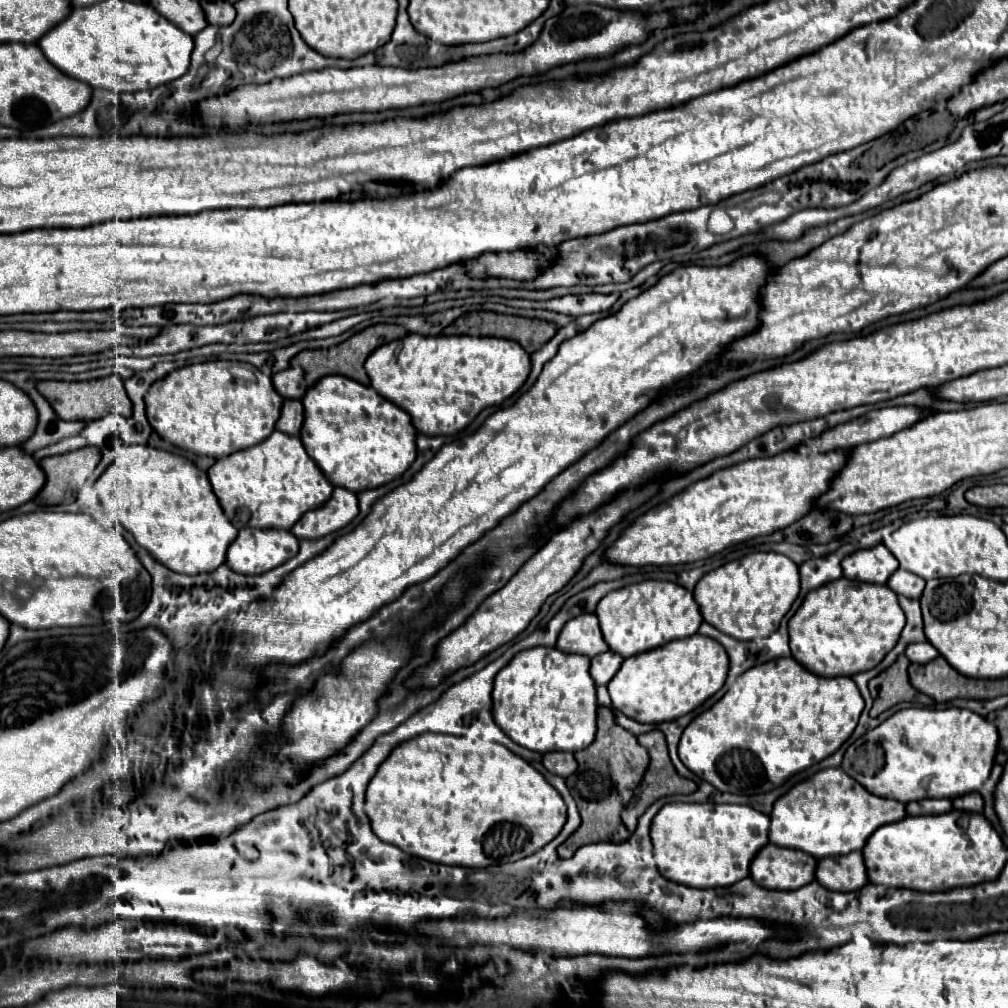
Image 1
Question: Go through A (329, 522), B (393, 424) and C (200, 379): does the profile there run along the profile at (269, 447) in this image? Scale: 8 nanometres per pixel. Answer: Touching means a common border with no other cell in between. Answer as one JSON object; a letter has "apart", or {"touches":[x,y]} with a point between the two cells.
{"A":{"touches":[313,509]},"B":{"touches":[315,463]},"C":{"touches":[247,447]}}

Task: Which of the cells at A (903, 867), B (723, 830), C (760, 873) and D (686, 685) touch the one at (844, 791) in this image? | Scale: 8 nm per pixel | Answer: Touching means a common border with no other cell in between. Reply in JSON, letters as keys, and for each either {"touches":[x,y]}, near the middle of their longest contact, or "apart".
{"A":{"touches":[882,826]},"B":{"touches":[768,828]},"C":{"touches":[793,849]},"D":"apart"}

